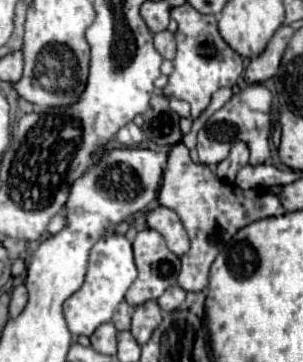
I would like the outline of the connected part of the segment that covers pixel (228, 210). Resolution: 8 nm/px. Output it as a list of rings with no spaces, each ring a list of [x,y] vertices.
[[[176,143],[168,151],[168,167],[158,191],[158,203],[174,209],[180,215],[192,241],[190,251],[182,255],[182,271],[178,275],[178,285],[184,291],[202,291],[208,285],[208,271],[212,261],[238,229],[264,217],[284,215],[284,209],[276,195],[268,193],[266,189],[244,191],[238,187],[234,189],[234,185],[230,183],[220,183],[212,169],[190,159],[188,149],[182,143]]]

